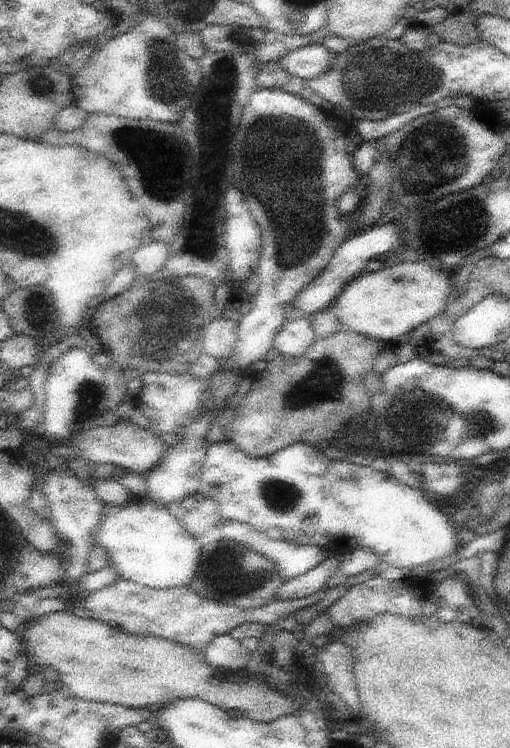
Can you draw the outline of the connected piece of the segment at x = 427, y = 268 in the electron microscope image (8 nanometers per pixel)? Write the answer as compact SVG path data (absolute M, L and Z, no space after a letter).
M400 262L392 268L360 274L338 294L332 306L342 330L394 346L399 336L442 314L453 287L452 274L429 262Z

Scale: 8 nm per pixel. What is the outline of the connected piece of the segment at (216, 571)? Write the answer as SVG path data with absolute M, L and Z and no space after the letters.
M213 536L204 541L200 566L196 570L194 580L188 586L196 594L214 600L214 602L224 603L226 606L236 606L240 610L254 610L254 608L270 604L276 598L276 594L284 582L282 572L270 558L260 556L256 550L234 542L234 540Z

